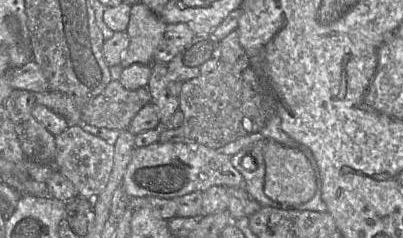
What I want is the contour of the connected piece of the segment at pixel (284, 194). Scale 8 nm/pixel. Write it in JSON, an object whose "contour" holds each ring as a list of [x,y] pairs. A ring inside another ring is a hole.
{"contour":[[[261,132],[242,136],[219,150],[233,156],[246,147],[257,147],[261,149],[265,162],[264,192],[282,208],[290,208],[309,201],[316,191],[316,175],[311,162],[299,149],[283,146],[263,136]]]}

